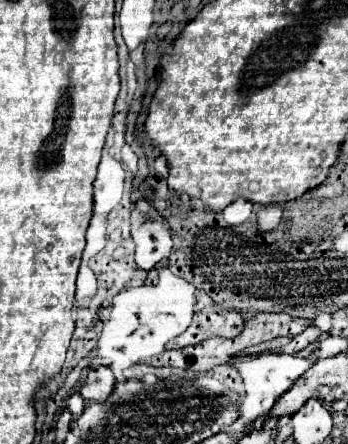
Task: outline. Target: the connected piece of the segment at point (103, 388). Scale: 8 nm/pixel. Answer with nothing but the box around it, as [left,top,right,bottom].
[81,367,115,401]

